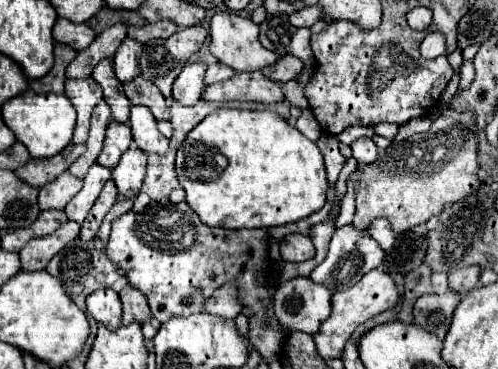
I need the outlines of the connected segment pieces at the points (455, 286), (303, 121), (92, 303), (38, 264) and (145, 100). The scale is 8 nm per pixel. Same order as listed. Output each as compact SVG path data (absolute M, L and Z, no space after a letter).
M476 265L466 269L454 269L448 273L448 285L458 295L466 295L468 291L472 291L478 285L478 279L480 279L480 267Z
M304 109L304 111L302 111L296 127L298 127L310 141L318 141L320 135L322 135L322 129L320 129L320 125L318 125L318 121L314 119L314 115L312 115L310 109Z
M98 289L86 299L88 311L98 323L104 323L108 329L116 331L120 327L122 303L120 297L112 289Z
M68 221L52 235L28 241L28 245L24 245L24 249L20 251L22 271L42 271L60 249L64 249L72 239L78 237L78 231L80 225L76 221Z
M136 77L134 81L124 83L124 91L132 105L146 105L156 117L156 121L170 121L168 101L154 83L146 81L144 77Z

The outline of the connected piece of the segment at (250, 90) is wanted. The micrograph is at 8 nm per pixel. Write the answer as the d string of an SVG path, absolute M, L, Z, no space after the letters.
M260 71L236 73L228 81L208 85L202 97L206 101L258 101L258 103L284 101L282 85L266 79Z

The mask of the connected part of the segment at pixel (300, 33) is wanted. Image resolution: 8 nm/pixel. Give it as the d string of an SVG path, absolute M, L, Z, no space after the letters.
M300 28L291 37L290 43L285 47L285 54L292 54L299 59L302 59L304 63L304 69L310 69L312 63L314 63L314 57L312 57L312 50L310 48L311 31L309 28Z

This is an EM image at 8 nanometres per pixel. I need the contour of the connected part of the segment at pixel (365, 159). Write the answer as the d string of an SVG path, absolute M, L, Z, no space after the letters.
M360 137L352 143L352 153L354 153L354 159L360 163L360 165L368 165L372 163L376 157L378 157L378 147L374 145L372 139L368 137Z

